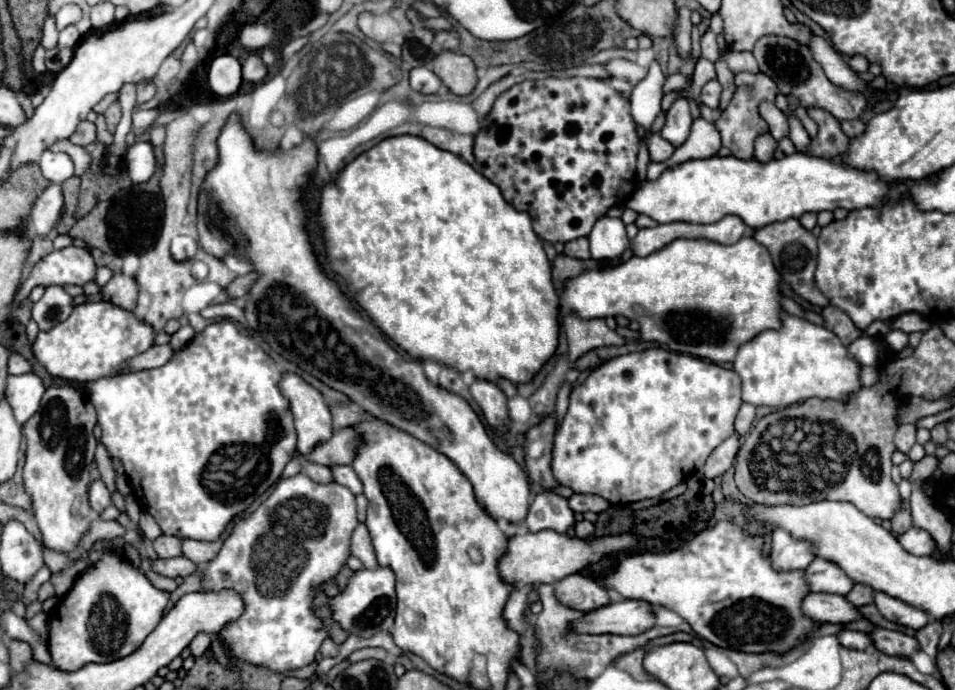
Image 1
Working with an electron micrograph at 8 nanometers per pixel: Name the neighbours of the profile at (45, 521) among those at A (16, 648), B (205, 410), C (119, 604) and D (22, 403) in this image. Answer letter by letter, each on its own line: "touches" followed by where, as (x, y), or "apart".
A: apart
B: touches (92, 404)
C: apart
D: touches (38, 409)

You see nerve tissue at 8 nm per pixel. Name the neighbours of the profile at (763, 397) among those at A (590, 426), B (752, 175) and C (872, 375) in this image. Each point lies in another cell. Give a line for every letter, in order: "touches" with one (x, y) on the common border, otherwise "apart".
A: touches (741, 383)
B: apart
C: touches (858, 377)

